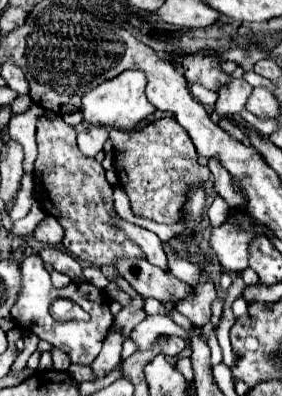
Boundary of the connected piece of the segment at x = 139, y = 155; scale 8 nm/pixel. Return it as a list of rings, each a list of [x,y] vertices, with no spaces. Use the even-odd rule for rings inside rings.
[[[173,117],[153,121],[151,125],[135,133],[117,133],[111,129],[111,141],[115,145],[115,171],[119,175],[121,187],[131,199],[133,213],[153,219],[157,223],[177,223],[177,219],[181,219],[181,203],[185,203],[185,187],[189,187],[189,183],[205,183],[211,175],[209,169],[197,163],[197,151],[187,131]]]

